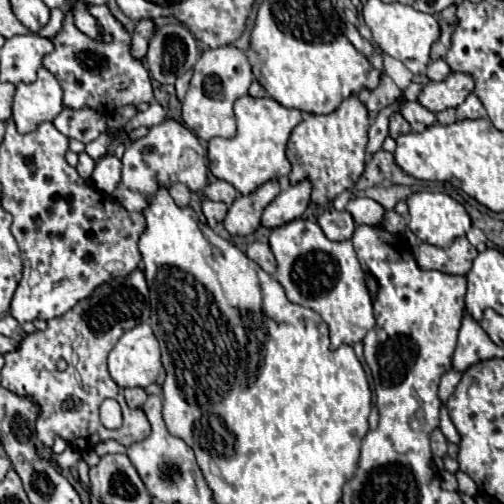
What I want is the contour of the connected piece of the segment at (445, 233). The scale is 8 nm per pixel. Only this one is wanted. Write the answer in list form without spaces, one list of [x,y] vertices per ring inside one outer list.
[[[413,193],[407,199],[407,205],[409,205],[409,229],[421,241],[431,243],[435,247],[447,249],[453,243],[453,239],[463,237],[471,229],[471,217],[465,211],[465,207],[445,193]]]

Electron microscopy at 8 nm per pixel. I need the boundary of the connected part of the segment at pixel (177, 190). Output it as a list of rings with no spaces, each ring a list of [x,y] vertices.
[[[175,183],[175,185],[169,189],[169,195],[173,197],[173,201],[175,201],[179,207],[187,207],[187,205],[189,205],[189,195],[191,195],[191,191],[189,191],[185,185]]]

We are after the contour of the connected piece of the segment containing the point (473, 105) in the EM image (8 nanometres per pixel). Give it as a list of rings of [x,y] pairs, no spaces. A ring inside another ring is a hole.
[[[469,95],[459,107],[457,107],[457,121],[463,119],[485,119],[487,111],[481,107],[481,101],[475,95]]]

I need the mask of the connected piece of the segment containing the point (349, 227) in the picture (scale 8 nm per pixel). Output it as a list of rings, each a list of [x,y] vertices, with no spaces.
[[[327,207],[317,223],[331,241],[347,241],[355,231],[353,217],[347,211],[337,211],[335,207]]]

